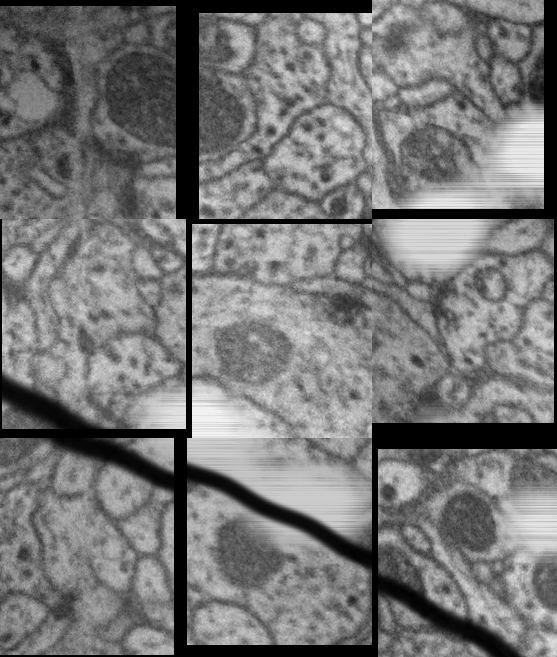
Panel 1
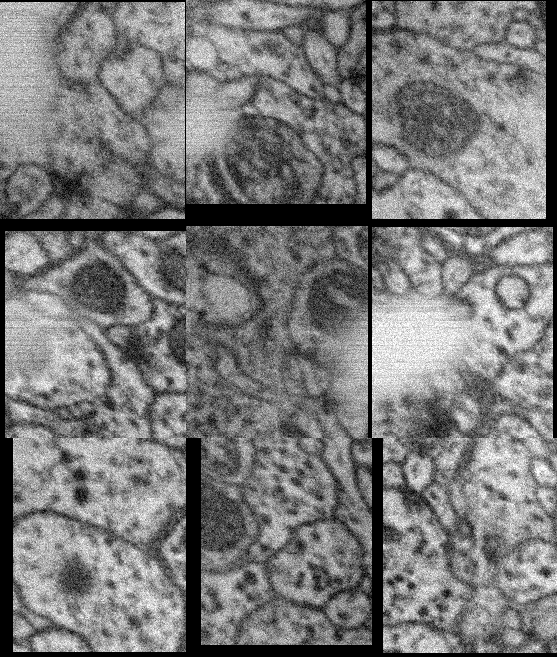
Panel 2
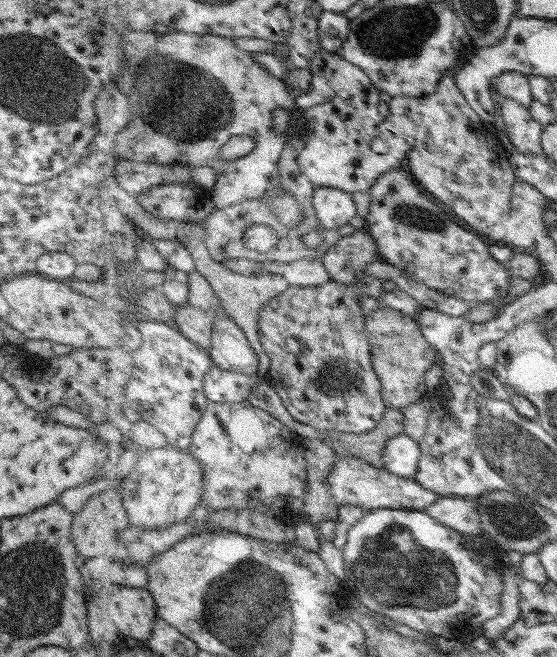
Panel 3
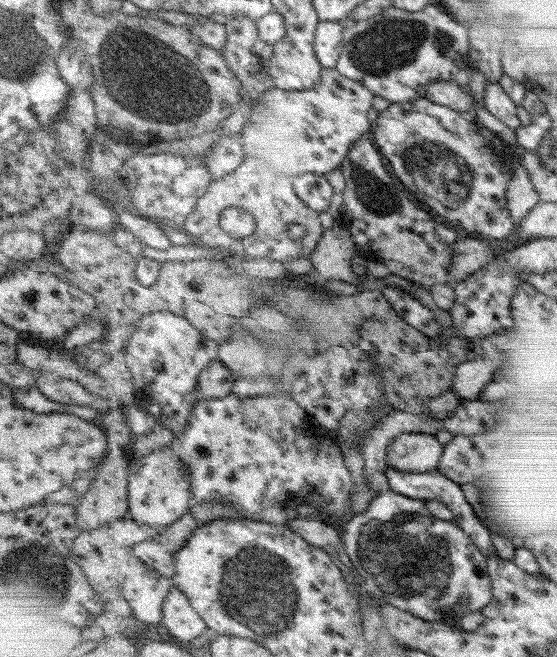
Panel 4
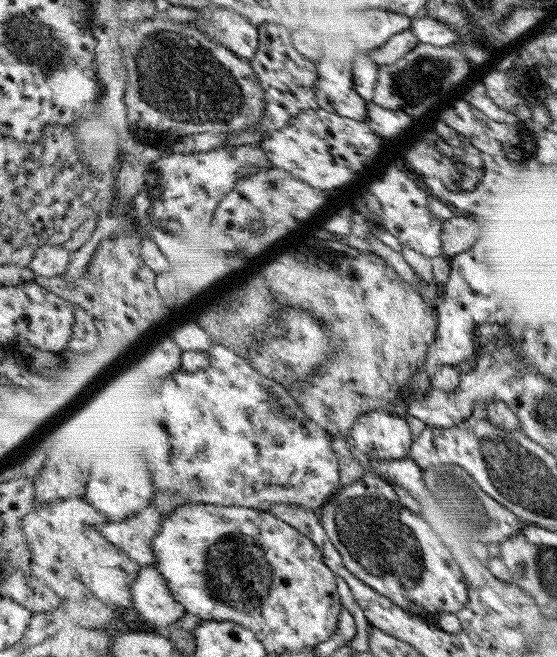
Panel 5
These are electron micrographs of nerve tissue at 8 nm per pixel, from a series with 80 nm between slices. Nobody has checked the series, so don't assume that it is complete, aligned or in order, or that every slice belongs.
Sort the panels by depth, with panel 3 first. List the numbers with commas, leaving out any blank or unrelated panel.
3, 4, 5, 1, 2

